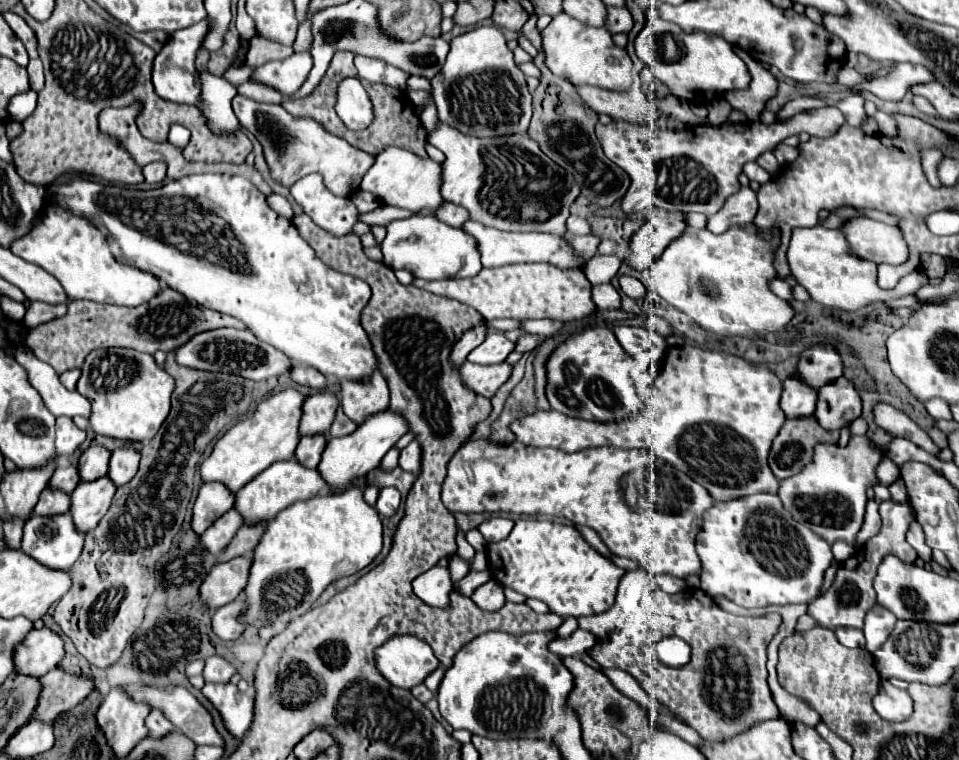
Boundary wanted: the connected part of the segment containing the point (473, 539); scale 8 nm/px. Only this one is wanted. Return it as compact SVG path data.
M477 528L468 531L466 533L466 539L472 546L474 546L475 550L486 551L486 541Z

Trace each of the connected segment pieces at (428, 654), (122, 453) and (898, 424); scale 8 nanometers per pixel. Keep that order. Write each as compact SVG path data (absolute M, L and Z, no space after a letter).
M414 635L390 637L374 651L374 657L380 675L404 689L420 685L438 667L430 645Z
M124 445L112 453L108 477L120 487L136 475L138 463L140 463L140 453L132 445Z
M880 403L874 407L874 419L876 423L886 429L888 433L896 435L896 437L904 437L910 439L912 443L916 443L918 447L922 447L924 451L936 455L940 449L932 443L932 439L926 435L924 429L920 429L910 417L906 417L902 411L894 409L888 403Z

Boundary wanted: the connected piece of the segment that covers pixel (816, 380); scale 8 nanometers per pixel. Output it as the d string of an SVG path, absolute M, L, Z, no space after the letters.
M818 343L802 353L796 373L808 385L820 389L842 375L842 357L834 345Z

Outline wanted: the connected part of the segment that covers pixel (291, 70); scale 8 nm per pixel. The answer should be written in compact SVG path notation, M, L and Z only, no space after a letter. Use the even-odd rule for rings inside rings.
M300 51L300 53L290 55L290 59L264 63L262 67L254 71L252 77L264 85L278 89L282 95L288 97L302 87L312 65L314 61L312 61L310 51Z

